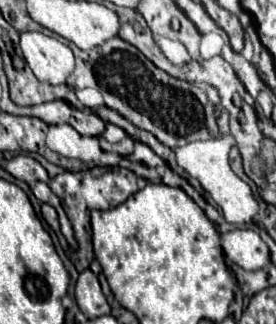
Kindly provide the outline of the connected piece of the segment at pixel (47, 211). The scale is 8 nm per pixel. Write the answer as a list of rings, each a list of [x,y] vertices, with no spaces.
[[[42,203],[42,217],[44,217],[44,221],[56,231],[56,233],[60,233],[60,223],[58,223],[58,213],[56,213],[56,209],[52,207],[52,205],[48,205],[48,203]]]

